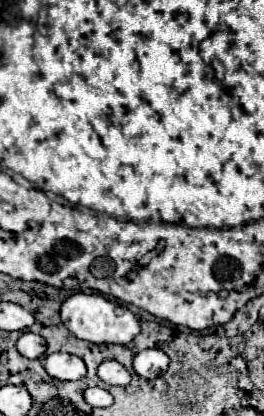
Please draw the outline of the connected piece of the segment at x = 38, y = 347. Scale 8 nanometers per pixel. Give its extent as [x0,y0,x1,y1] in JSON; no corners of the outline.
[16,332,46,360]

